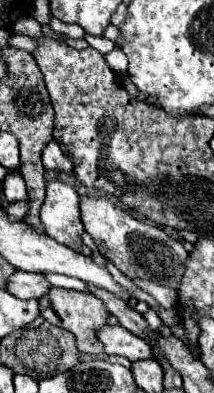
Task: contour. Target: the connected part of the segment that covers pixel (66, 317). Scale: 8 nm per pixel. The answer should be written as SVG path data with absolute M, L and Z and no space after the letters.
M51 288L45 296L39 298L39 312L53 326L59 326L63 330L73 332L81 352L103 354L101 342L97 340L95 330L107 324L107 308L103 308L99 298L95 298L91 292L75 292L75 290L65 290L65 288Z

